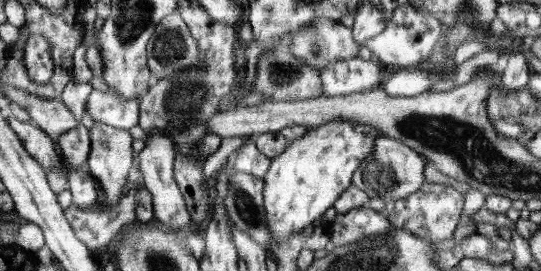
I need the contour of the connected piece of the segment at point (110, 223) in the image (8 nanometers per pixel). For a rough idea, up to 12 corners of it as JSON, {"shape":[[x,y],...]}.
{"shape":[[138,187],[105,216],[71,205],[64,210],[91,250],[110,245],[136,220]]}

